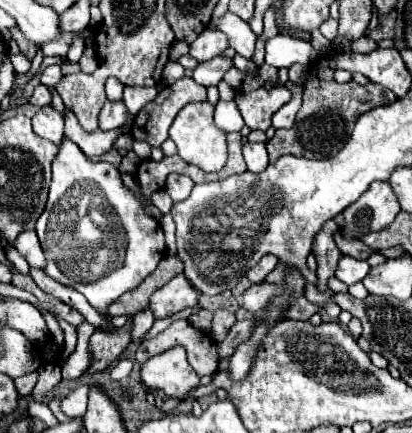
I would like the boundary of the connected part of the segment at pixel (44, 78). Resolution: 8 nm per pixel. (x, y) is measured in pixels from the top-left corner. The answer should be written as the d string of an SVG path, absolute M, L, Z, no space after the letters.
M49 65L41 71L41 83L47 85L47 87L55 87L61 79L61 65Z

